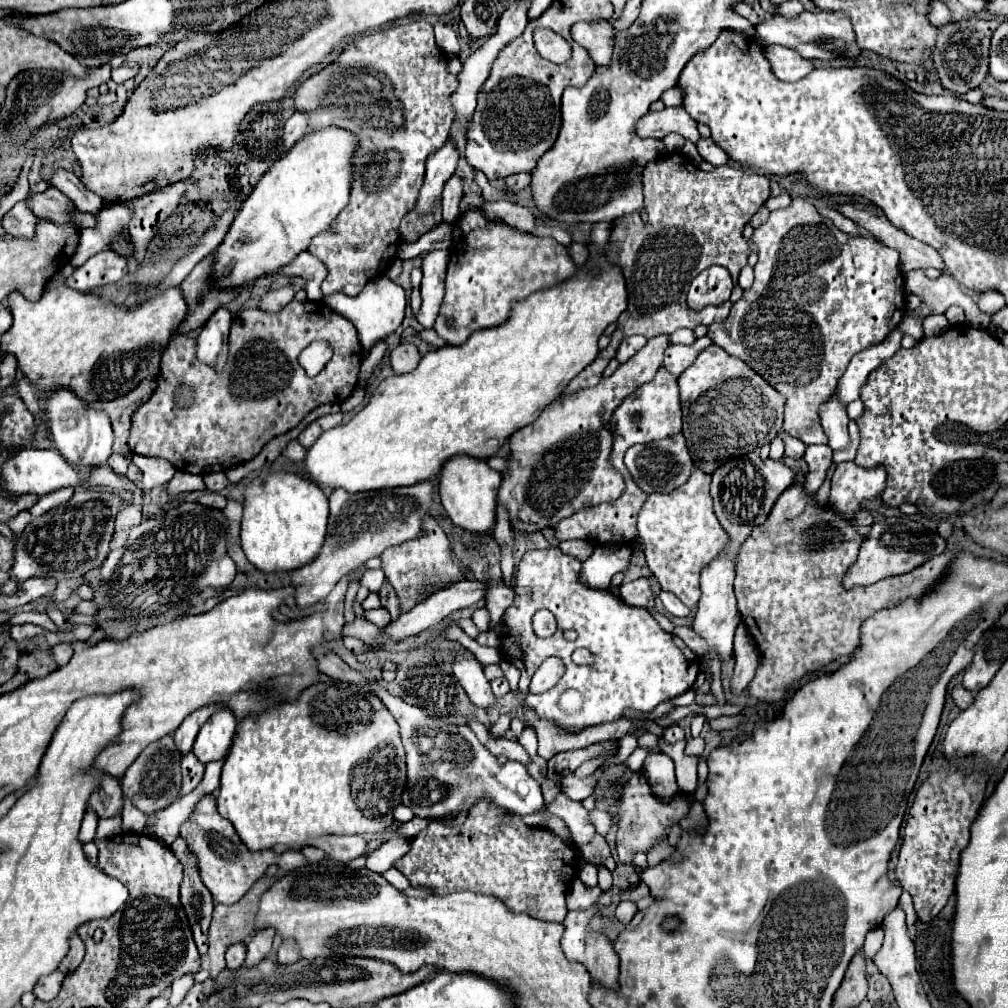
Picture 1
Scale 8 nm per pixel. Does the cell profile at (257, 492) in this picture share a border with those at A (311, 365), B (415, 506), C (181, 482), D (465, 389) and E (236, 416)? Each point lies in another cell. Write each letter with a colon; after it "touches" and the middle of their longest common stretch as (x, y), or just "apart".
A: apart
B: touches (323, 540)
C: apart
D: touches (314, 482)
E: apart

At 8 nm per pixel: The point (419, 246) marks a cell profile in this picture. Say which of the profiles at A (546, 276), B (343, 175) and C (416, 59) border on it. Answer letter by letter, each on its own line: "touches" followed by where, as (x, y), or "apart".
A: touches (452, 236)
B: apart
C: touches (398, 249)

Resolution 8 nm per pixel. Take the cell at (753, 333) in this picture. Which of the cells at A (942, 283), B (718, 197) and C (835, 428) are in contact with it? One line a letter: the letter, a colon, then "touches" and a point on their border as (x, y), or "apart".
A: touches (903, 281)
B: touches (729, 310)
C: touches (819, 418)

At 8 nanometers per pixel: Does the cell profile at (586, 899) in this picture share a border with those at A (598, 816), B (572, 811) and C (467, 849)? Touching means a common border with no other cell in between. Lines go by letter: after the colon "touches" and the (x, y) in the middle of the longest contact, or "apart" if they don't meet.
A: apart
B: apart
C: touches (566, 895)

